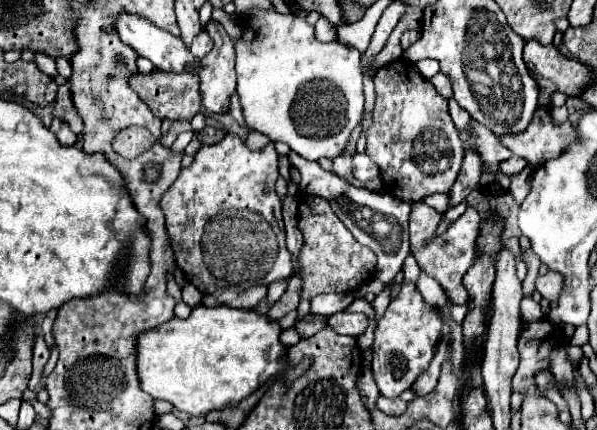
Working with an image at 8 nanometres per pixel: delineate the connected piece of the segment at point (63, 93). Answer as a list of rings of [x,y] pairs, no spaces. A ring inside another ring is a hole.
[[[69,84],[61,86],[59,92],[57,92],[53,116],[63,118],[63,120],[71,126],[71,130],[73,130],[75,134],[81,134],[81,130],[83,130],[83,120],[81,120],[81,116],[77,114],[75,104],[73,104],[73,100],[71,100],[71,88],[69,88]]]

